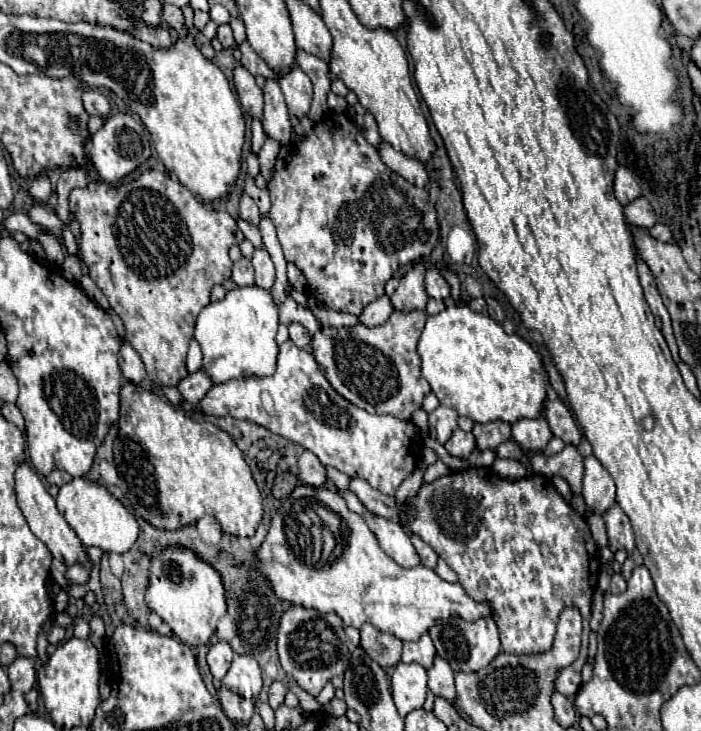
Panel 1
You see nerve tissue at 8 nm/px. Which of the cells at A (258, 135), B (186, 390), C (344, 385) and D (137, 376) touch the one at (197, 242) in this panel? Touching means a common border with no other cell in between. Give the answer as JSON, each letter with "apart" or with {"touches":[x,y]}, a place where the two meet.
{"A":"apart","B":{"touches":[181,379]},"C":"apart","D":{"touches":[139,357]}}

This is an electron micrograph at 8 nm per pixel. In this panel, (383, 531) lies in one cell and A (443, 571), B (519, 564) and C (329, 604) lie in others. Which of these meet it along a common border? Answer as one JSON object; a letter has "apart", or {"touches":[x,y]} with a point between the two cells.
{"A":"apart","B":{"touches":[404,529]},"C":{"touches":[373,533]}}

